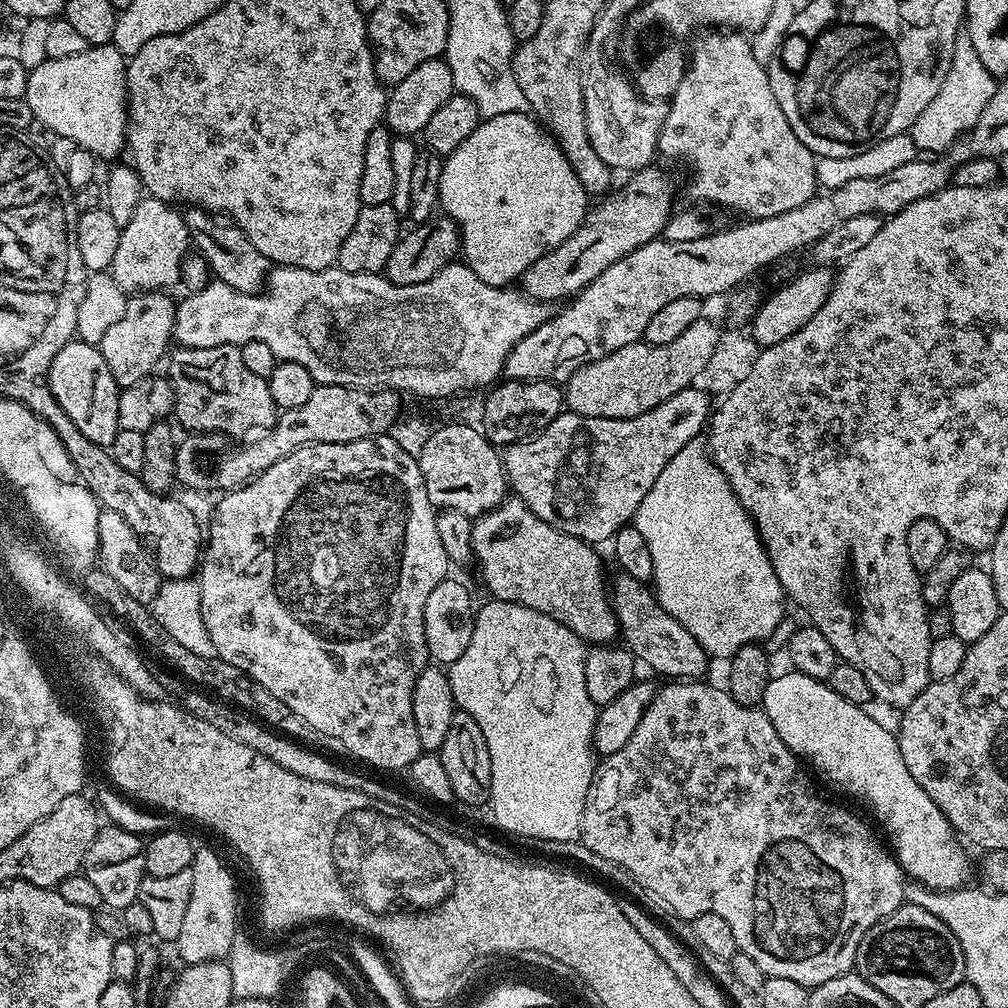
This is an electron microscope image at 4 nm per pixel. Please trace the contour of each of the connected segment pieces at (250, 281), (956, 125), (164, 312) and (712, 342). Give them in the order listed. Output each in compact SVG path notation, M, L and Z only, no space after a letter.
M188 206L183 209L184 224L188 228L191 243L204 255L208 268L215 279L221 280L226 286L238 290L242 294L256 295L265 291L270 271L270 262L250 238L231 220L223 215L208 212L205 208Z
M962 34L954 42L954 58L950 62L950 74L946 74L946 82L942 82L942 90L934 94L930 106L918 114L910 135L917 149L924 154L940 154L943 150L951 149L961 136L971 132L978 118L982 118L982 110L986 110L986 102L994 98L997 77L982 66L982 58L970 42L967 34Z
M164 290L129 295L126 314L122 314L121 320L114 322L106 334L102 334L98 345L100 353L102 358L106 358L106 366L110 366L110 374L114 374L114 382L121 389L149 379L155 373L152 371L156 363L160 359L163 361L169 351L168 344L173 343L172 327L176 325L176 304L168 295Z
M701 318L674 342L654 346L637 342L614 350L606 358L579 368L563 385L567 411L590 418L634 418L654 410L666 398L674 398L678 390L693 387L694 378L706 367L710 356L719 346L721 326L709 318Z

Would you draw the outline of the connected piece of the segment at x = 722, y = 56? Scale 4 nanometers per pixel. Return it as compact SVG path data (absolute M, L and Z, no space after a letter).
M704 30L691 41L691 44L692 52L690 48L686 56L684 77L682 82L678 82L678 90L674 90L668 104L668 113L658 138L658 152L661 157L665 156L668 160L681 160L692 171L692 185L689 186L688 192L696 199L693 201L703 202L705 205L717 204L720 208L741 212L741 217L761 220L770 218L774 214L786 214L786 210L794 210L817 195L816 162L818 157L806 146L802 146L798 134L794 134L794 130L790 130L790 122L786 122L786 114L782 114L782 106L778 106L778 98L774 98L774 90L770 90L767 67L760 64L758 58L754 58L751 39L739 30Z

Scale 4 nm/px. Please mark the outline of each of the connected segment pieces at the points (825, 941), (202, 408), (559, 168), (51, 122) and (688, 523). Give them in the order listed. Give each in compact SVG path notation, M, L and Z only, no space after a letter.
M665 683L665 688L661 687L656 697L644 707L642 718L638 726L634 726L634 734L630 734L626 746L599 761L592 785L586 794L585 809L582 810L579 843L594 850L594 854L598 854L603 860L614 862L621 873L628 875L629 872L678 919L691 922L698 918L698 914L720 915L730 925L737 949L750 954L750 958L758 962L765 976L791 978L793 982L802 982L802 986L811 990L822 982L830 982L830 978L849 975L856 967L856 951L866 930L894 914L894 910L905 903L906 873L867 819L864 821L850 809L843 808L840 804L831 804L816 793L815 786L808 781L809 773L805 765L799 756L788 749L786 742L778 738L778 730L774 730L763 707L742 706L734 702L723 687L715 688L712 684L704 683Z
M235 344L226 346L206 346L205 348L177 347L167 361L167 379L172 386L175 423L188 428L189 433L228 434L232 423L237 420L242 427L251 424L273 423L278 409L270 398L267 380L258 378L242 363L242 354Z
M522 111L481 119L474 134L470 134L470 138L466 138L466 142L462 142L462 146L458 146L458 150L454 150L447 156L442 166L439 207L442 209L443 215L450 217L458 226L463 263L467 264L470 270L474 270L474 274L478 274L478 278L482 278L482 282L495 288L503 288L519 281L520 275L534 262L538 262L538 258L542 258L542 254L554 250L554 246L566 242L566 238L570 238L570 234L574 234L574 230L578 230L578 226L584 220L584 215L589 210L590 197L588 191L582 186L582 182L578 182L578 174L574 174L572 164L562 154L559 144L527 111Z
M97 44L85 47L70 58L41 59L36 69L28 72L28 89L26 99L32 119L37 125L45 124L52 132L57 132L64 140L77 149L89 151L97 161L115 161L119 152L126 148L128 130L128 69L126 58L112 44Z
M697 438L686 442L686 446L682 446L682 450L678 450L678 454L674 454L674 458L670 458L670 462L666 462L666 470L662 470L662 474L658 474L658 482L654 482L654 486L650 486L650 494L646 494L646 498L642 498L642 506L638 506L634 517L634 526L641 532L642 538L646 538L646 546L650 546L650 558L654 558L654 574L651 583L654 585L656 600L679 624L686 626L686 630L690 630L690 634L694 634L694 638L698 638L698 642L709 657L730 658L742 646L767 641L768 636L774 634L774 626L778 626L778 622L785 619L786 597L774 574L774 566L770 562L768 552L760 542L756 525L753 524L752 517L744 511L742 502L738 502L738 498L734 494L730 482L722 474L722 470L718 470L718 466L712 461L703 439Z

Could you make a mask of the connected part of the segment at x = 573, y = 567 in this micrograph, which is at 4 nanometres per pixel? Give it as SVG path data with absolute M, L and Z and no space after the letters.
M505 498L498 507L490 510L484 516L475 517L472 525L472 544L475 566L480 567L480 580L488 587L488 596L493 600L501 600L502 602L514 602L518 606L526 606L530 610L538 610L542 614L546 614L550 618L554 618L554 622L558 622L562 626L566 626L566 630L570 630L574 635L583 640L585 645L611 645L618 636L618 625L616 616L612 613L612 601L610 599L609 589L606 587L606 576L604 580L604 564L600 561L600 556L593 545L588 544L585 540L574 538L570 534L566 534L562 530L558 530L554 526L550 526L546 522L542 522L542 518L538 518L522 501L518 498Z

